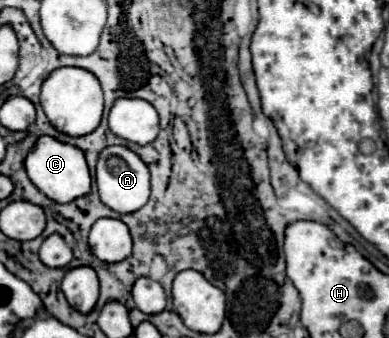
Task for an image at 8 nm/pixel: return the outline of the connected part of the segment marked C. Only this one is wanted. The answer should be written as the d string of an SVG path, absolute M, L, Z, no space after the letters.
M47 134L37 138L35 146L31 148L31 152L25 158L25 168L27 168L31 182L55 202L71 202L71 200L87 194L87 190L91 188L91 176L89 176L89 168L87 168L83 150L77 146L71 146L67 142L59 142L57 138L47 136Z

